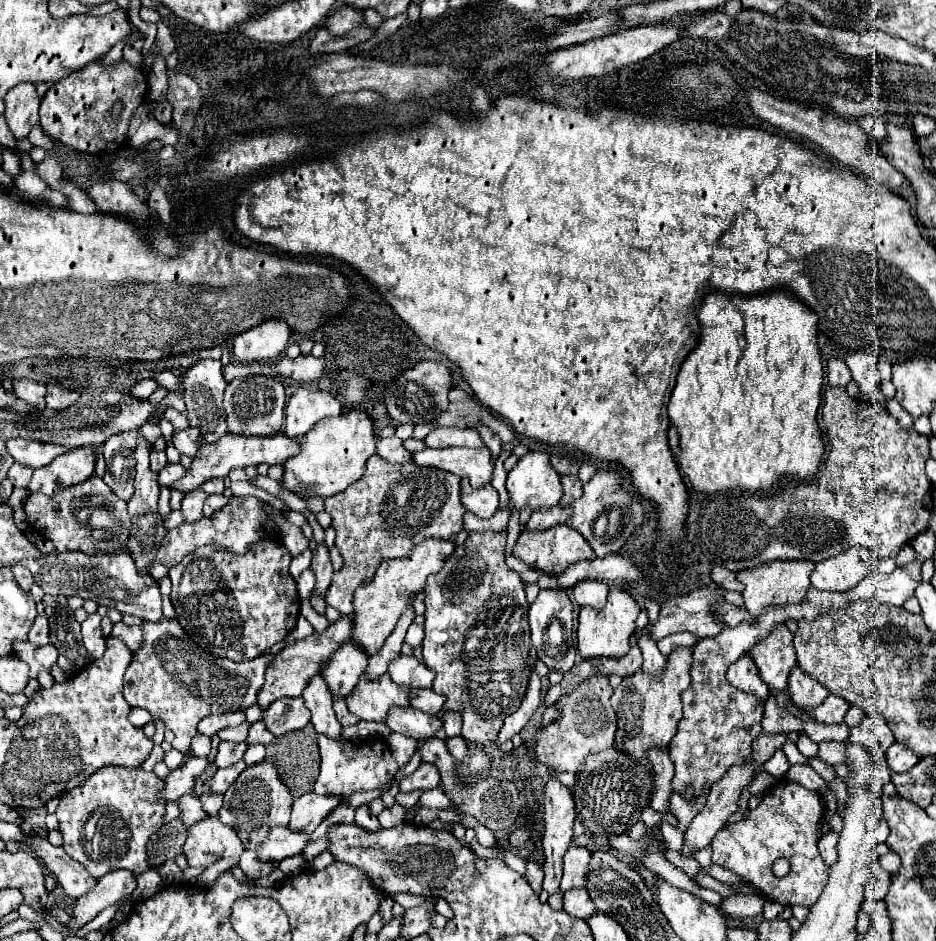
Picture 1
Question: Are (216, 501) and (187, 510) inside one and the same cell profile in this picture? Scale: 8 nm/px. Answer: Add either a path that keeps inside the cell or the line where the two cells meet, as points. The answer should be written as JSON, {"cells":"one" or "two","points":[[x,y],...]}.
{"cells":"two","points":[[204,517],[203,506],[205,506],[205,500],[207,500],[208,495]]}

